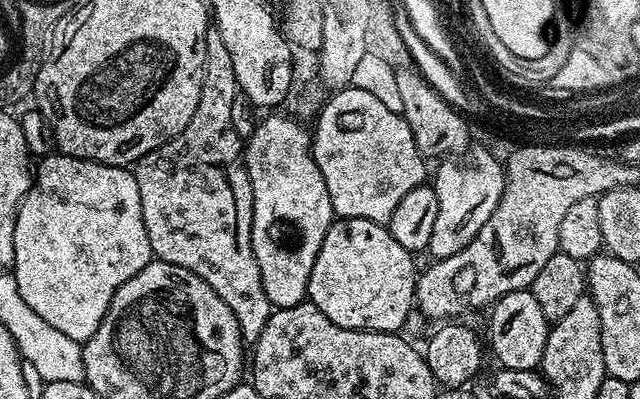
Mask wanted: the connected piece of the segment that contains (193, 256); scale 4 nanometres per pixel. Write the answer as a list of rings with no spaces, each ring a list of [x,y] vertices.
[[[216,31],[207,32],[204,79],[200,87],[200,103],[196,103],[196,111],[192,115],[192,119],[188,119],[188,127],[184,127],[184,131],[180,131],[180,135],[176,135],[171,141],[165,141],[160,148],[152,150],[148,155],[144,155],[133,166],[132,172],[136,183],[140,187],[140,207],[144,215],[144,227],[148,231],[148,243],[152,247],[157,260],[167,261],[176,267],[184,267],[188,271],[192,271],[192,275],[200,275],[200,279],[204,279],[204,283],[208,283],[208,287],[212,287],[212,291],[216,291],[216,295],[220,295],[220,299],[224,299],[224,303],[228,303],[228,307],[232,307],[232,315],[236,315],[236,323],[240,323],[243,342],[253,343],[257,341],[260,333],[264,331],[272,312],[272,306],[268,295],[264,295],[264,283],[260,279],[260,267],[256,267],[256,255],[252,251],[252,211],[254,210],[254,200],[252,199],[252,187],[250,186],[244,160],[244,141],[243,138],[236,135],[236,127],[232,127],[232,103],[236,100],[236,95],[239,91],[236,83],[236,71],[232,71],[232,55],[228,55],[228,47],[224,43],[224,39],[220,39],[220,35]]]

